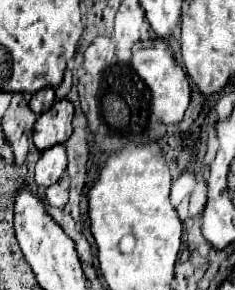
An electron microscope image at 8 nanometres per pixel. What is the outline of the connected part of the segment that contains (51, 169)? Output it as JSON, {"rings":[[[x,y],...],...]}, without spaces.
{"rings":[[[63,145],[49,147],[47,151],[41,153],[41,159],[37,161],[35,167],[35,183],[39,187],[49,187],[59,181],[59,177],[65,173],[67,167],[67,155]]]}

